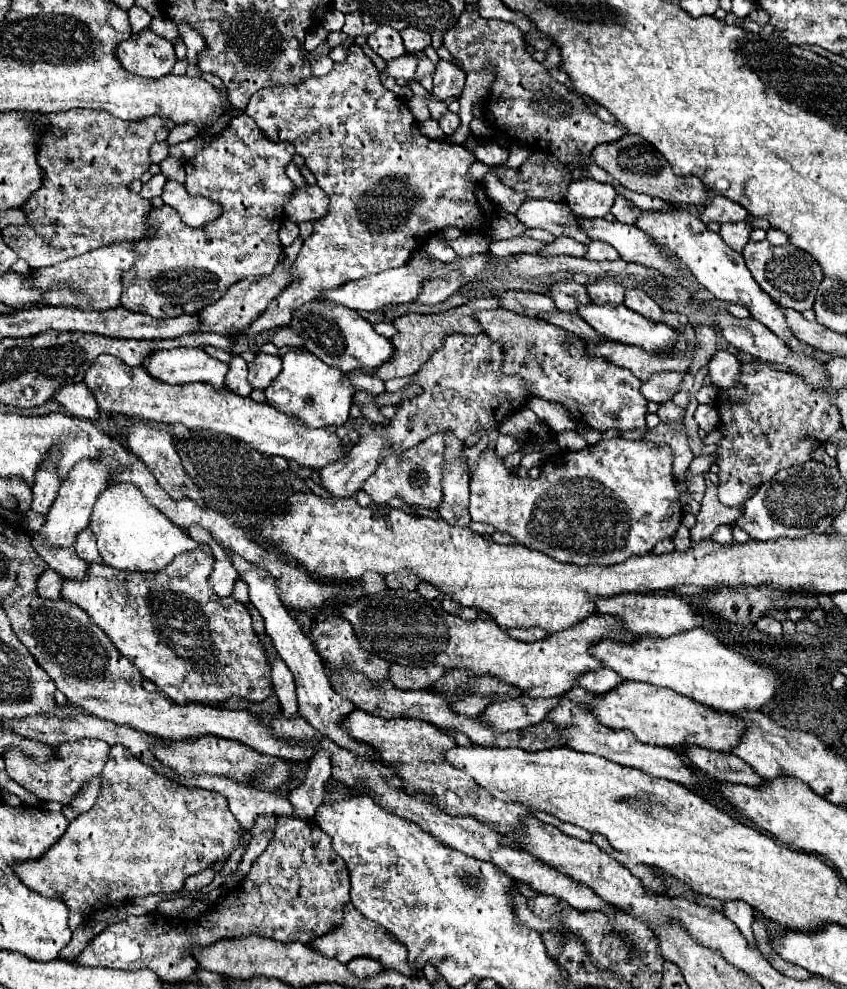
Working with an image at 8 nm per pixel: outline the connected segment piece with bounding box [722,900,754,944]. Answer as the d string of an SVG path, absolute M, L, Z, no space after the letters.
M726 900L722 902L724 914L726 918L730 918L738 930L744 934L744 938L754 944L754 936L752 936L752 918L754 918L754 908L742 900Z

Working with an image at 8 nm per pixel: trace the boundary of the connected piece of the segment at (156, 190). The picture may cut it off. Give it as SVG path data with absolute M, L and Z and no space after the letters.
M156 174L156 176L152 176L150 182L146 182L146 184L142 186L140 196L146 198L146 200L152 200L152 198L156 198L156 196L162 196L162 188L164 188L164 184L166 184L164 174Z

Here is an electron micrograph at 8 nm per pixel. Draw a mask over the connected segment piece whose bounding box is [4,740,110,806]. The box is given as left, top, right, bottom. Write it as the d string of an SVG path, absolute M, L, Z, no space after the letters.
M78 740L72 744L62 744L60 748L54 748L58 754L50 764L34 764L28 756L24 756L18 748L8 748L4 752L4 764L6 764L6 772L8 776L18 782L20 786L24 786L26 790L34 792L40 800L56 800L60 804L68 804L78 790L94 776L100 776L106 758L108 758L108 750L110 746L102 740Z

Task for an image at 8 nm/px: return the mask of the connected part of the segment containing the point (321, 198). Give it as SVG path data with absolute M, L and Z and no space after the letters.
M306 186L304 190L298 188L292 196L292 200L286 204L284 212L286 216L300 224L304 220L318 220L326 214L326 208L330 204L330 198L326 196L326 192L322 192L322 188L318 186Z

